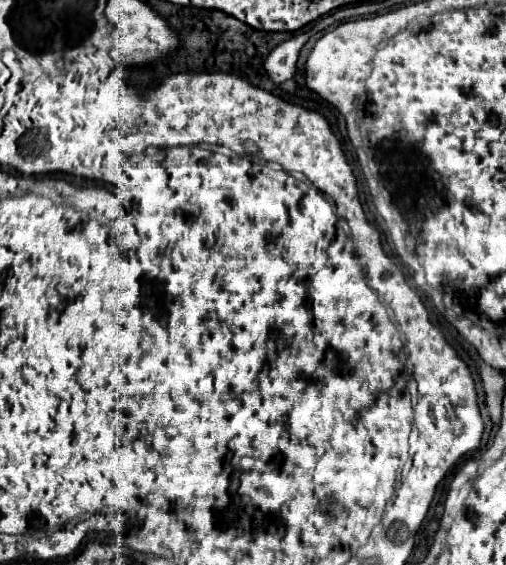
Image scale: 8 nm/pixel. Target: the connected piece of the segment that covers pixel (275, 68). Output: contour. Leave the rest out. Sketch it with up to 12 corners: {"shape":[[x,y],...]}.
{"shape":[[311,32],[269,52],[263,66],[275,84],[295,76],[297,56]]}

